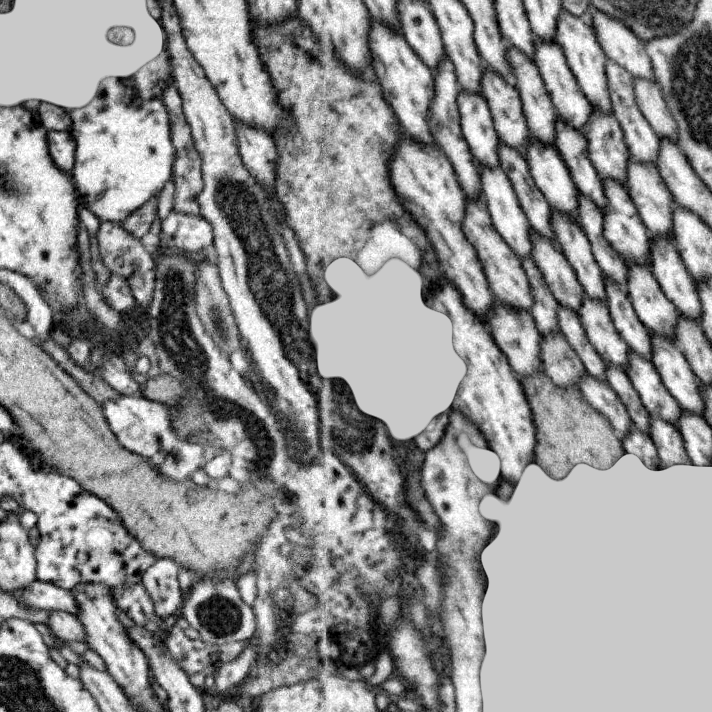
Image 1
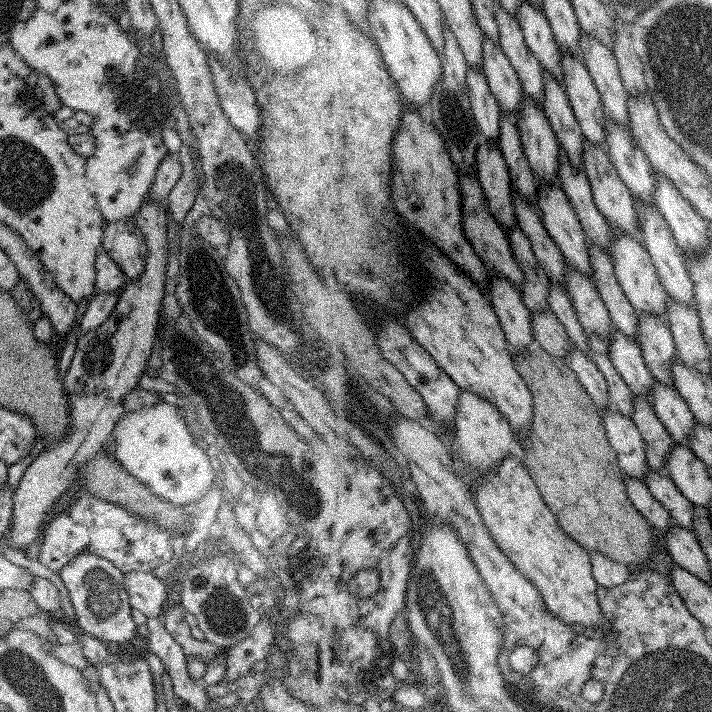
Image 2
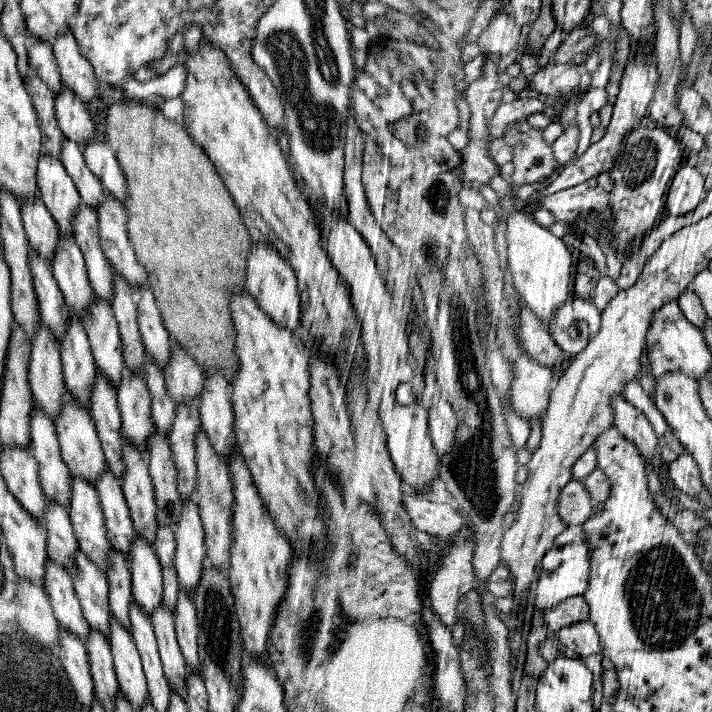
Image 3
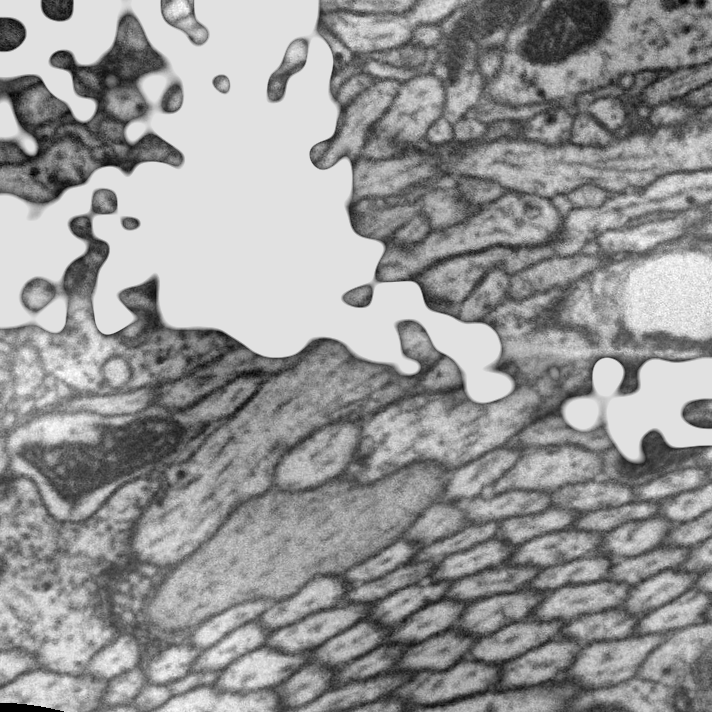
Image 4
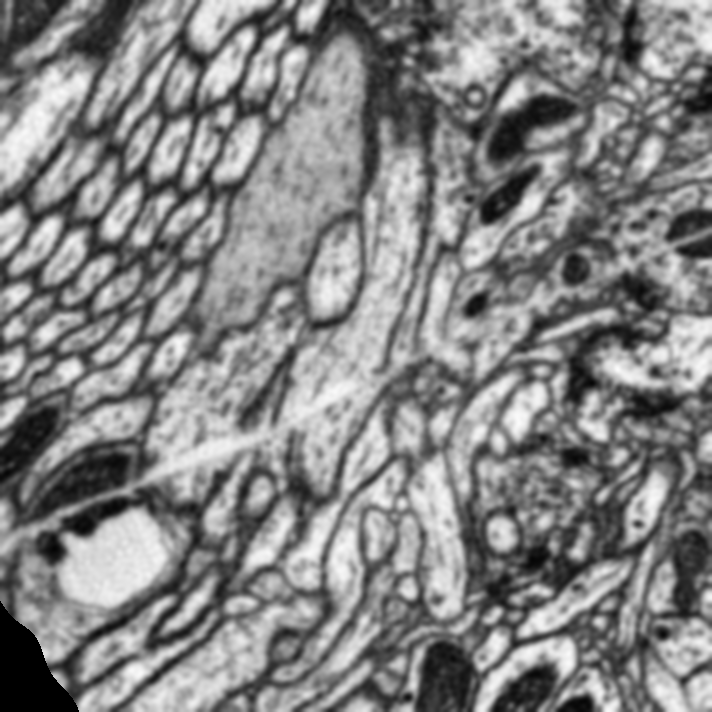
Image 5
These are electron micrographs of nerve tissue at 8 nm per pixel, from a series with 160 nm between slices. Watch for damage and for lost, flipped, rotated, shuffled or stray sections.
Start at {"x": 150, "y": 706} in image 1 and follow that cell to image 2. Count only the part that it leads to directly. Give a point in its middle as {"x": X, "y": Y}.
{"x": 94, "y": 584}

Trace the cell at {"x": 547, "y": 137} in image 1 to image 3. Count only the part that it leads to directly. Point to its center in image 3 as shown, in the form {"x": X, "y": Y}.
{"x": 158, "y": 691}

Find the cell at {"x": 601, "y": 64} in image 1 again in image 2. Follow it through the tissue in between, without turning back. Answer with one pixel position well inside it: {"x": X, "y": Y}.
{"x": 560, "y": 10}

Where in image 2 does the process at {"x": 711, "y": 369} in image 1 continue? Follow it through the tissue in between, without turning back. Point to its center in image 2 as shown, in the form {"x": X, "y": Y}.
{"x": 684, "y": 320}

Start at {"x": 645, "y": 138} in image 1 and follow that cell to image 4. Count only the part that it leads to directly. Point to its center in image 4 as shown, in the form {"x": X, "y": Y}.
{"x": 692, "y": 608}

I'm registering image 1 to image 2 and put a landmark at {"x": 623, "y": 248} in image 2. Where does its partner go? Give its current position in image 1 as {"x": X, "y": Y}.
{"x": 617, "y": 235}

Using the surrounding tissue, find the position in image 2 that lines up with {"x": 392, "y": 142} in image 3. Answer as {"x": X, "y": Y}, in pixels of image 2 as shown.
{"x": 370, "y": 567}

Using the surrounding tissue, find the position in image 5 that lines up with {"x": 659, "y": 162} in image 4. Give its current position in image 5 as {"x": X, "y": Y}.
{"x": 209, "y": 670}

